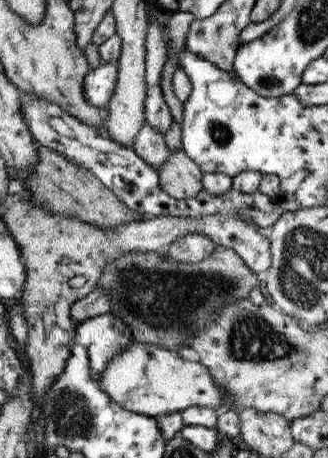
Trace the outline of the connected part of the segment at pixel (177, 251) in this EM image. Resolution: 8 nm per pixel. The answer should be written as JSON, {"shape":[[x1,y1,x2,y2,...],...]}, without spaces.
{"shape":[[187,232,173,241,165,256,171,263,199,262,207,258,215,250,215,246,215,242,205,234]]}

